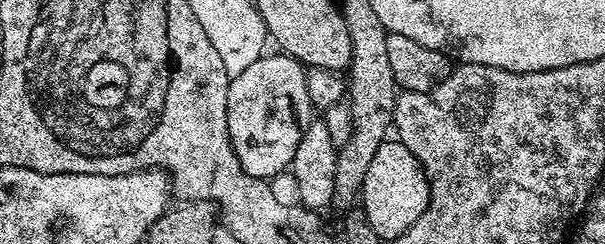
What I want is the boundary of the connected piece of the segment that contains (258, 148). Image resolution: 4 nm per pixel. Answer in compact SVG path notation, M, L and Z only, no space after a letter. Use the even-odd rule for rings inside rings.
M274 51L264 55L246 67L244 71L233 74L228 91L228 135L244 171L263 179L271 179L278 173L287 172L294 164L294 156L300 147L303 134L311 124L310 88L306 78L307 66L289 53Z

